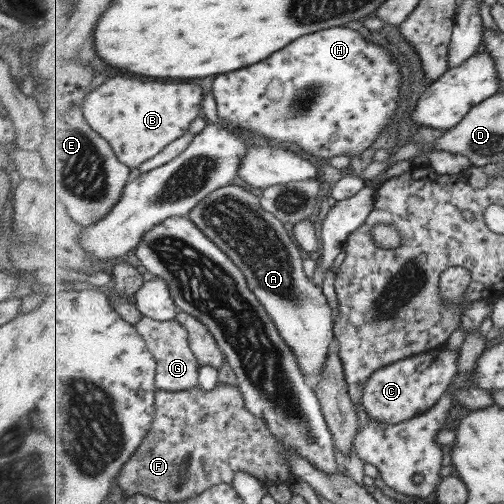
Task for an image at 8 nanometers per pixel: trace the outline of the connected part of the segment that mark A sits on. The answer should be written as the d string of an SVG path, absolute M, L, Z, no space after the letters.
M229 185L215 192L211 192L197 208L189 215L190 219L201 229L203 233L228 253L229 258L244 272L248 280L249 288L265 306L269 316L276 322L281 336L293 347L311 385L320 381L322 368L328 359L329 348L335 338L335 313L331 307L328 296L323 294L321 287L315 285L303 272L303 260L301 252L291 240L290 230L287 230L285 222L279 220L271 212L267 212L261 206L261 197L255 196L253 192L241 188L241 186Z

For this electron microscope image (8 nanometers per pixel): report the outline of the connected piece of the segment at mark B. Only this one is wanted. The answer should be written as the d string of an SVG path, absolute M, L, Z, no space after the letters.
M121 74L91 91L82 109L93 130L112 144L120 160L139 170L144 162L159 155L174 140L189 132L191 123L202 112L204 95L199 84Z

